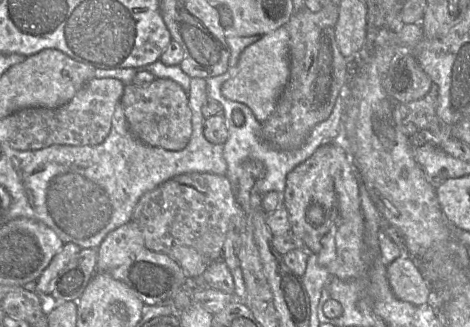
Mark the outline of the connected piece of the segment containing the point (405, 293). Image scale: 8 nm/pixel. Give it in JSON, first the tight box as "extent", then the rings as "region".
{"extent":[387,254,433,306],"region":[[[403,254],[387,266],[387,279],[394,296],[399,300],[416,306],[433,301],[430,285],[408,254]]]}

